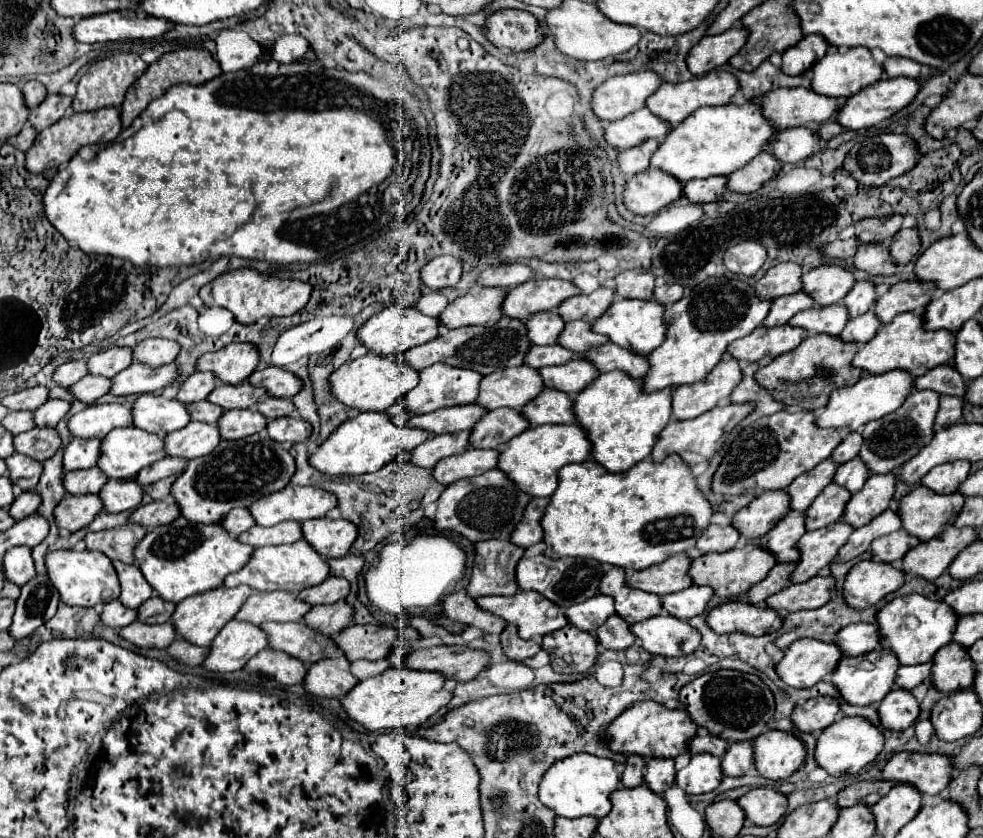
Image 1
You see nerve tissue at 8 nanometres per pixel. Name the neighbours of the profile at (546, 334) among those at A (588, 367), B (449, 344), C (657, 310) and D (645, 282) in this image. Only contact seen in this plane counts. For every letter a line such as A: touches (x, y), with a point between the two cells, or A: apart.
A: apart
B: touches (528, 334)
C: apart
D: apart

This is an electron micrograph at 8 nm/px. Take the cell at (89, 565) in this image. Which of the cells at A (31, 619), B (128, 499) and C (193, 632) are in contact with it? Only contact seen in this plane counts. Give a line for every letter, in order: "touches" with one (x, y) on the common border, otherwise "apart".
A: touches (53, 586)
B: apart
C: apart

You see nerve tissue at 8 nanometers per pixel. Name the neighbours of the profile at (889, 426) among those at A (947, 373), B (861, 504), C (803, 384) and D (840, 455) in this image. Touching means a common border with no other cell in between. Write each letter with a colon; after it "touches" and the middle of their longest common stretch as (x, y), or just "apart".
A: touches (928, 389)
B: touches (883, 473)
C: apart
D: touches (862, 441)

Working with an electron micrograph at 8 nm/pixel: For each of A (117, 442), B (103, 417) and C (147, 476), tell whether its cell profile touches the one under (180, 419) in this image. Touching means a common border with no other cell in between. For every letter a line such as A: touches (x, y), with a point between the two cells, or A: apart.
A: touches (147, 431)
B: touches (131, 416)
C: apart

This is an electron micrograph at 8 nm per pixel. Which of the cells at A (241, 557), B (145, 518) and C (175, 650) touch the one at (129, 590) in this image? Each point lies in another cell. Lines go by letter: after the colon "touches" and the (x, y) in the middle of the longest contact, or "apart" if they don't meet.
A: touches (145, 578)
B: apart
C: apart

